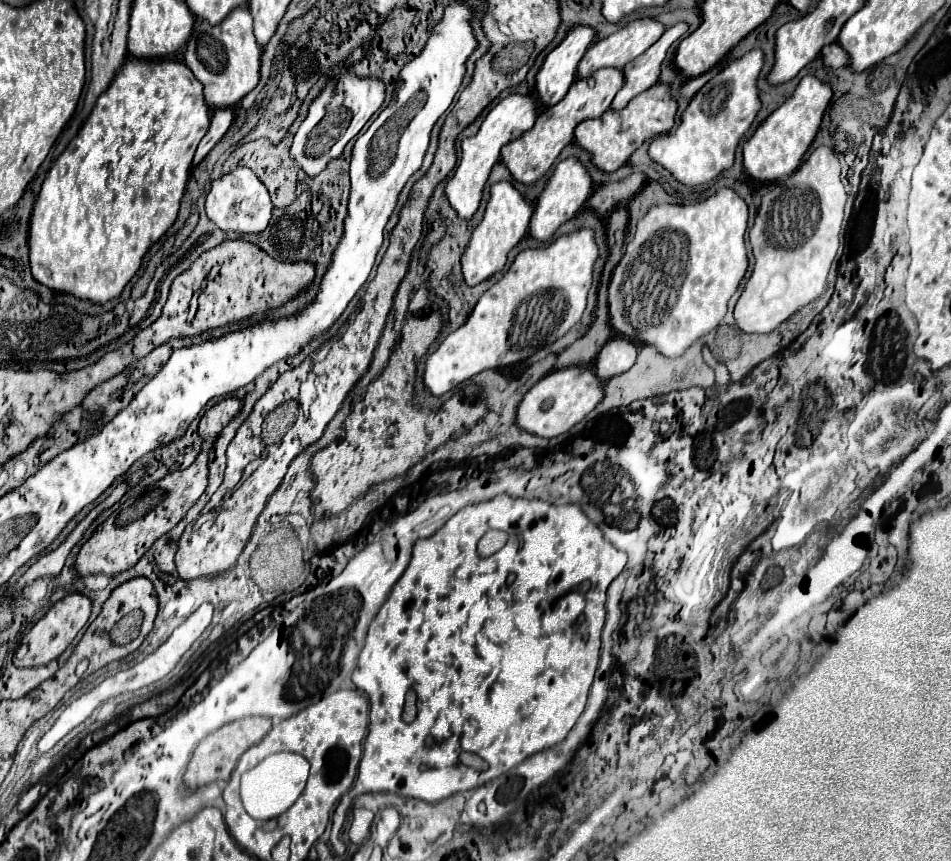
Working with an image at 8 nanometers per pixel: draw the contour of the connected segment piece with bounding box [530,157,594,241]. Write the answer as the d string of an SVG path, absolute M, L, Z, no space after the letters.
M568 157L564 161L560 161L552 173L552 177L546 183L546 189L540 193L538 203L536 203L536 211L534 217L530 221L530 235L538 241L548 241L554 231L564 225L566 221L570 221L580 209L582 205L588 201L588 197L592 195L592 179L588 169L574 157Z

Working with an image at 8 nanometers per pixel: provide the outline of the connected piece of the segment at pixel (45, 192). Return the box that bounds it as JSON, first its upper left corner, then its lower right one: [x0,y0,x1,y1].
[28,59,210,303]

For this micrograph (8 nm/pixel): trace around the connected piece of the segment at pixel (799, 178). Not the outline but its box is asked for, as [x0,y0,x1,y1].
[734,147,846,333]

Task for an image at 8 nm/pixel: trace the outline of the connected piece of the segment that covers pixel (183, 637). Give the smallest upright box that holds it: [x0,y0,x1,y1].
[134,603,214,689]

